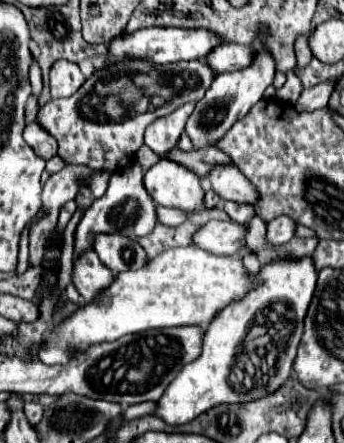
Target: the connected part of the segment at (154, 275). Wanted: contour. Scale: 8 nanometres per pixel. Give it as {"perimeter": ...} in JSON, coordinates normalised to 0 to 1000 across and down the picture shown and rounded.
{"perimeter":[[[576,558],[488,562],[430,589],[419,607],[360,612],[331,639],[262,688],[238,688],[203,720],[174,729],[128,770],[116,810],[134,824],[186,819],[215,792],[244,792],[250,779],[337,770],[372,752],[430,743],[576,734],[599,738],[628,707],[680,679],[698,679],[738,652],[738,621],[727,621],[692,580],[634,580],[593,571]]]}

